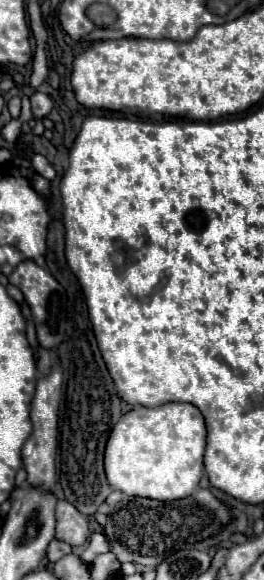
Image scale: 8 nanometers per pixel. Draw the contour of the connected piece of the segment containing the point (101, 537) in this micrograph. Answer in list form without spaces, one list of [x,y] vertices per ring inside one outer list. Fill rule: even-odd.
[[[93,532],[91,535],[91,540],[87,548],[83,548],[83,562],[91,564],[93,558],[100,554],[109,552],[109,542],[105,538],[105,534],[101,532]]]

